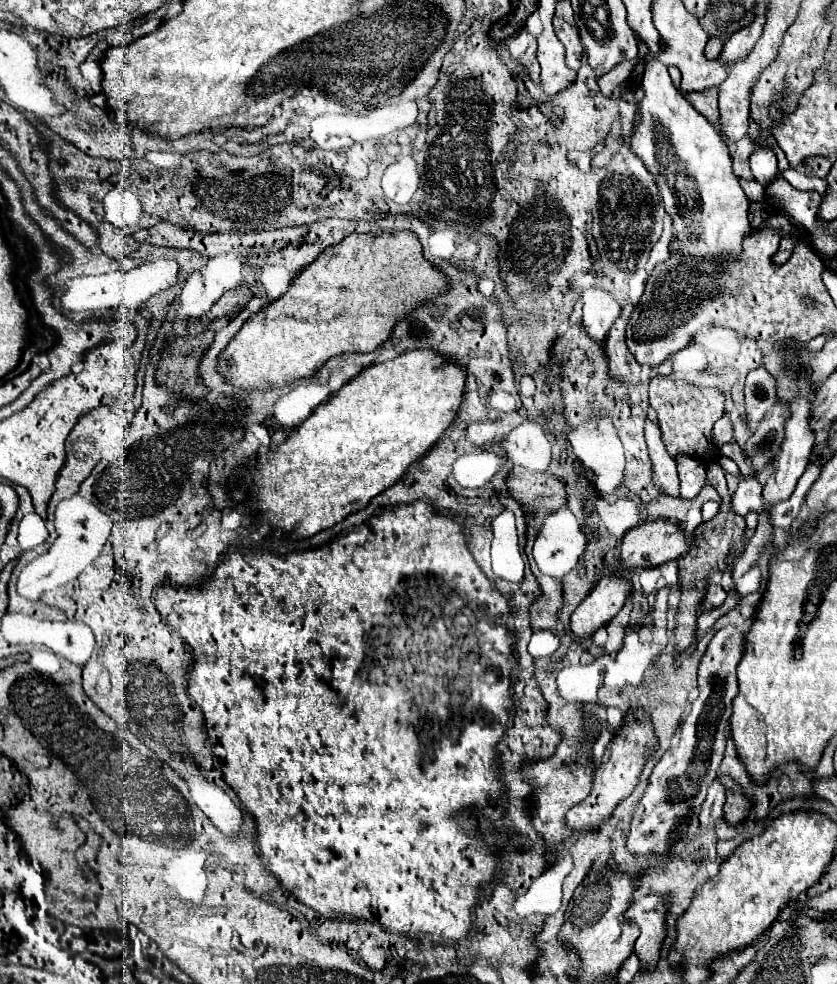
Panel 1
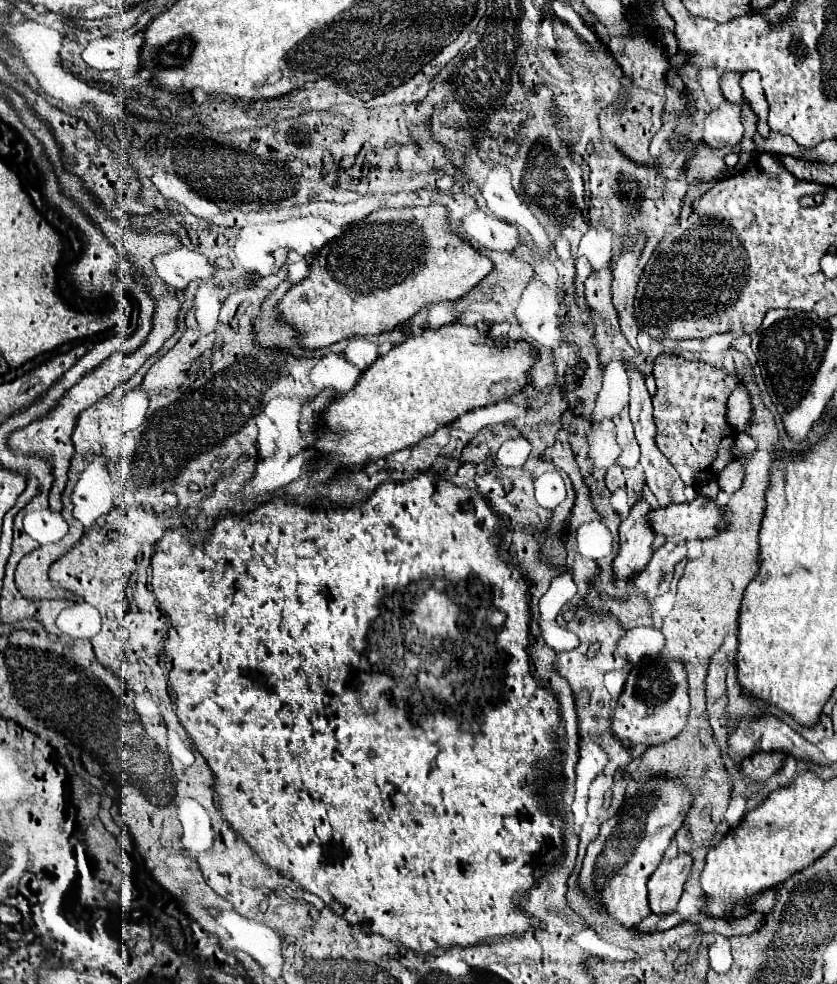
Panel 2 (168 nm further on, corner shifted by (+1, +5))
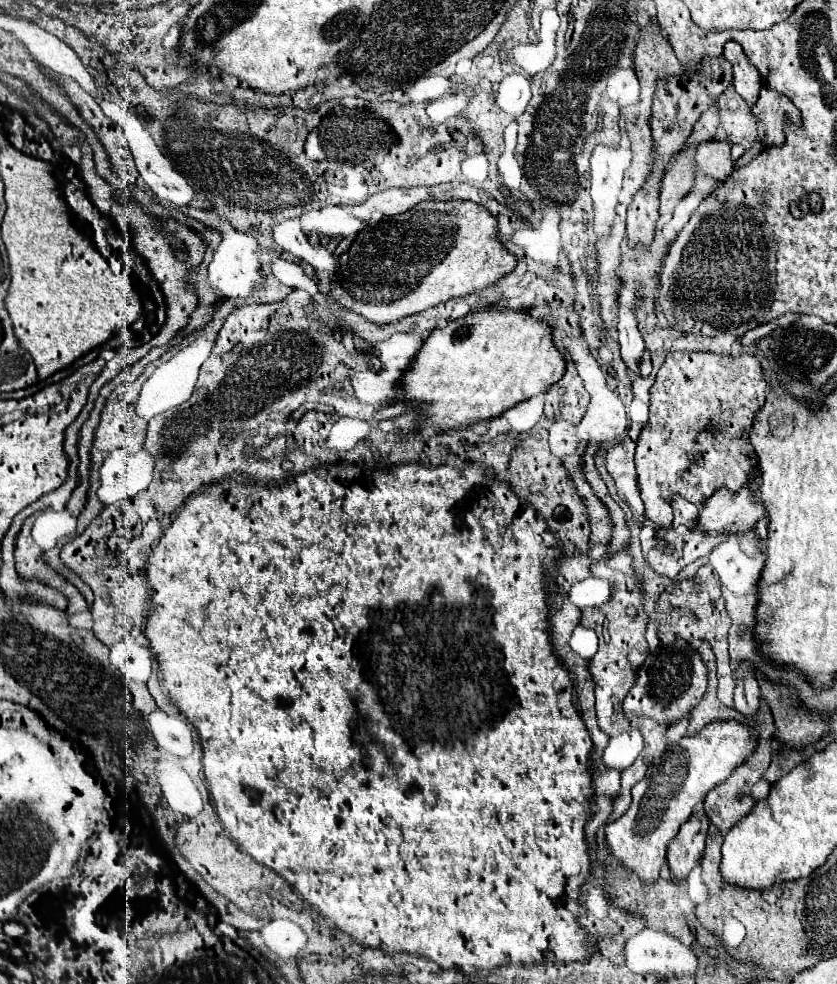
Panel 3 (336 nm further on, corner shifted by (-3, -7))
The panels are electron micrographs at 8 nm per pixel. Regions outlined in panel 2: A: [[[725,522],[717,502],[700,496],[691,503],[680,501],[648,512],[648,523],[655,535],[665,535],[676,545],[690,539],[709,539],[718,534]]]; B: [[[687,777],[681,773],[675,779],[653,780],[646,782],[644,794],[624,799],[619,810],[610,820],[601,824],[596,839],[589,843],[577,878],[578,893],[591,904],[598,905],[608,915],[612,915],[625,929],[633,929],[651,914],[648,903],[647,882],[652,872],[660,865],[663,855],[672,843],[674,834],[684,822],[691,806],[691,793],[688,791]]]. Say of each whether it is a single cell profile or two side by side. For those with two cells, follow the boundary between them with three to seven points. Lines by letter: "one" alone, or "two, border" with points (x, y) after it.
A: one
B: one

